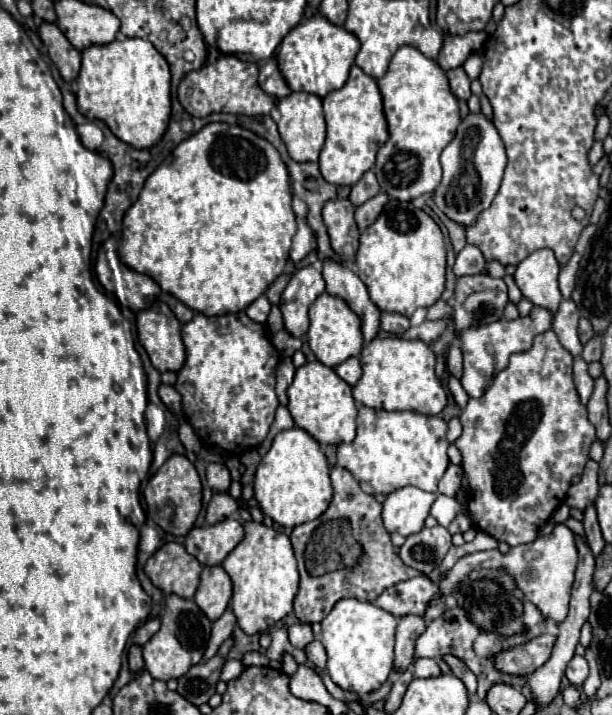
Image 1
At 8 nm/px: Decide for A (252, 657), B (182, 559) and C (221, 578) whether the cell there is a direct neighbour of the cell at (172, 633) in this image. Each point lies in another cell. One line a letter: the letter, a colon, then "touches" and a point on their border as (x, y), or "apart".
A: apart
B: touches (179, 595)
C: touches (201, 611)

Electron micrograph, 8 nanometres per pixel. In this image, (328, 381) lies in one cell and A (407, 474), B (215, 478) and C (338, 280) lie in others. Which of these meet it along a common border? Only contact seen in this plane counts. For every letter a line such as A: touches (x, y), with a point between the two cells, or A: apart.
A: touches (355, 429)
B: apart
C: apart

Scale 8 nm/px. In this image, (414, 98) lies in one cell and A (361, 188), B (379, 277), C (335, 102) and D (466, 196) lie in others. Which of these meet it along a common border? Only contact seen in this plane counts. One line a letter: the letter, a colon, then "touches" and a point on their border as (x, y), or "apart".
A: touches (376, 179)
B: touches (400, 200)
C: touches (386, 122)
D: touches (440, 155)

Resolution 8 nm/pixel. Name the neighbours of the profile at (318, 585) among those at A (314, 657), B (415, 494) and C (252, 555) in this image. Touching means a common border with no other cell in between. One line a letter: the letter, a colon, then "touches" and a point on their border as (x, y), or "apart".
A: apart
B: touches (382, 520)
C: touches (297, 571)

